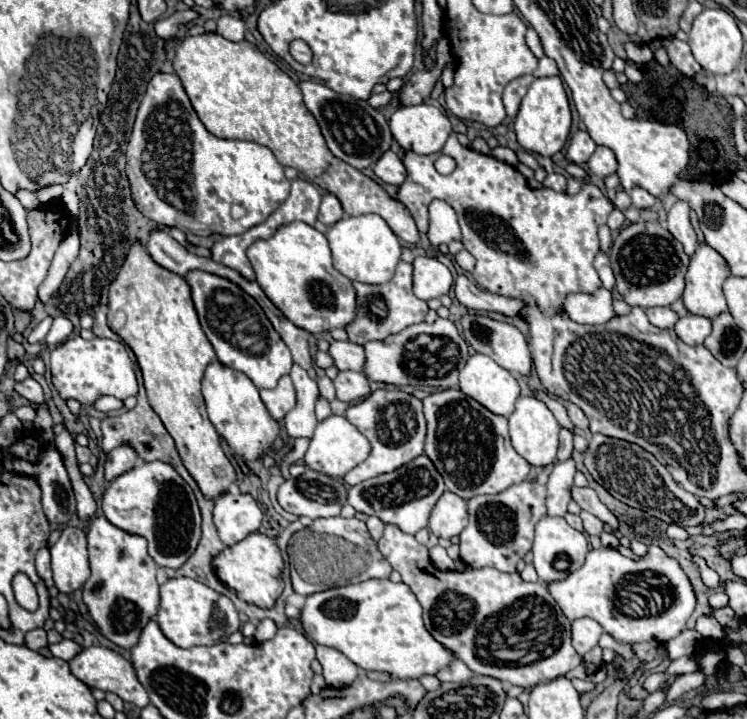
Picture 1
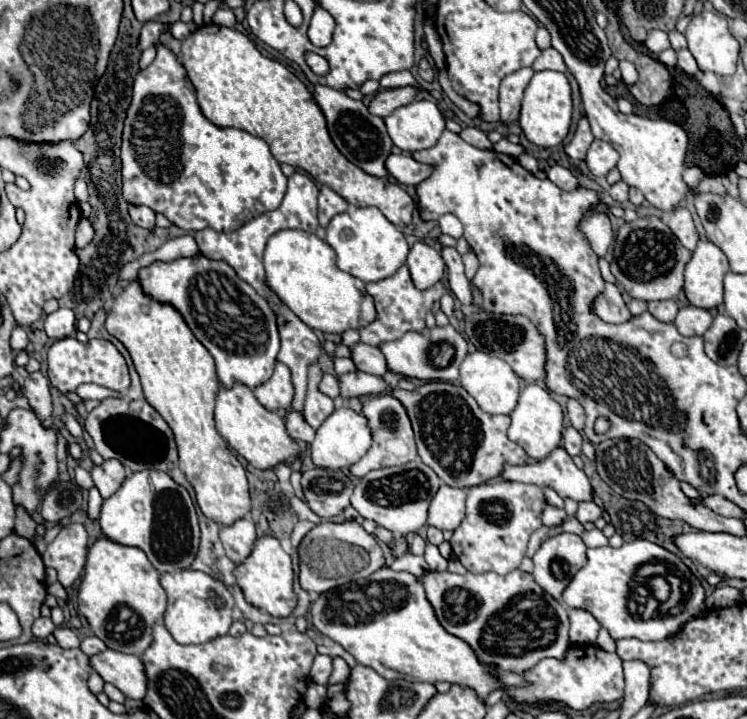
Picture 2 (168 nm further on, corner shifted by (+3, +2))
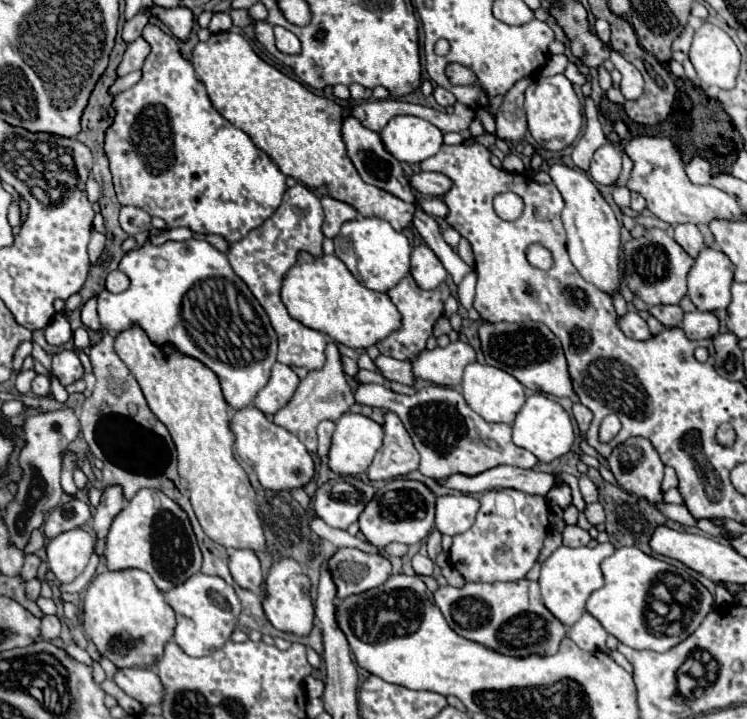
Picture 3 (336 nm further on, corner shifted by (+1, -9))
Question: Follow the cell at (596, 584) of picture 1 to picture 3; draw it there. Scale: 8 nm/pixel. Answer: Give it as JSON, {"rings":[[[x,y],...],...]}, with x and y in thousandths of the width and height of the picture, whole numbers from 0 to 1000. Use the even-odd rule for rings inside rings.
{"rings":[[[829,762],[805,782],[805,796],[810,815],[786,832],[783,848],[831,896],[853,904],[898,904],[928,882],[957,843],[949,821],[920,793],[866,773],[855,762]]]}

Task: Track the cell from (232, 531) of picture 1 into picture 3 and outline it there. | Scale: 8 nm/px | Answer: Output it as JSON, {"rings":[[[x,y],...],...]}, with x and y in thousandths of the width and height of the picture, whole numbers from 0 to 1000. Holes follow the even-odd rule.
{"rings":[[[323,762],[323,765],[307,765],[307,793],[312,807],[336,823],[349,823],[352,798],[347,787],[347,776],[339,765]]]}

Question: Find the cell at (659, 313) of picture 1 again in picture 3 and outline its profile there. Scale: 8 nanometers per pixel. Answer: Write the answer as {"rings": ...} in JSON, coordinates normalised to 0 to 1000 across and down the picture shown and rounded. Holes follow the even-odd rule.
{"rings":[[[874,426],[869,428],[871,439],[877,439],[890,456],[909,453],[914,445],[914,431],[909,426]]]}

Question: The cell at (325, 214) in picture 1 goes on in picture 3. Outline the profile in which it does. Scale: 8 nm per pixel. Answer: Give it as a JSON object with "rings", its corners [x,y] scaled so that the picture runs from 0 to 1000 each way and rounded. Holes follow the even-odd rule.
{"rings":[[[432,273],[430,275],[430,287],[435,292],[435,309],[432,309],[432,325],[438,331],[448,331],[454,325],[454,317],[459,309],[465,306],[475,306],[478,303],[478,292],[470,289],[462,281],[454,281],[443,273]]]}

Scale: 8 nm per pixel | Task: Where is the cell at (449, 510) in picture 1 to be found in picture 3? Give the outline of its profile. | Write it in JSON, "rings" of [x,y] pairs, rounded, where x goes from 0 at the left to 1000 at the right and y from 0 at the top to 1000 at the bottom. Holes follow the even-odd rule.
{"rings":[[[628,687],[590,690],[585,693],[582,734],[590,743],[612,745],[631,734],[639,709],[641,709],[641,698]]]}

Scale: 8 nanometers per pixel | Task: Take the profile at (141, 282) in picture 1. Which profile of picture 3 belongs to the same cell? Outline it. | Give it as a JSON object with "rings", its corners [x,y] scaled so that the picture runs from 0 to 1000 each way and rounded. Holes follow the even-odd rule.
{"rings":[[[178,451],[175,456],[165,459],[154,470],[154,487],[159,498],[173,509],[178,523],[183,526],[199,567],[205,576],[224,592],[234,620],[237,620],[237,637],[240,637],[240,662],[250,670],[250,679],[256,684],[256,701],[261,709],[261,718],[272,734],[272,740],[288,751],[290,757],[299,757],[301,762],[336,762],[341,768],[355,762],[355,745],[349,734],[349,723],[344,718],[344,701],[341,701],[341,682],[333,673],[333,665],[328,654],[320,648],[312,631],[312,604],[307,598],[307,573],[304,559],[296,548],[293,526],[282,512],[277,512],[272,503],[242,492],[229,478],[207,478],[199,473],[197,462]]]}

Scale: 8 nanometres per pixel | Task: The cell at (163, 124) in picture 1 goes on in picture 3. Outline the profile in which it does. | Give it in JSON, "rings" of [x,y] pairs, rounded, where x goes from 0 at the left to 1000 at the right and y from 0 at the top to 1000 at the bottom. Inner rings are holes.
{"rings":[[[197,33],[197,39],[191,42],[191,53],[202,61],[202,75],[197,78],[194,83],[194,92],[191,92],[191,108],[173,125],[162,128],[154,134],[154,150],[157,150],[157,161],[154,161],[154,172],[143,181],[143,200],[141,200],[141,211],[146,217],[146,225],[149,225],[149,242],[151,242],[151,256],[154,256],[154,267],[157,267],[157,275],[165,287],[181,287],[181,289],[189,289],[194,292],[199,300],[213,300],[224,309],[226,317],[253,317],[258,320],[261,325],[293,325],[299,328],[304,337],[317,337],[323,331],[328,331],[339,317],[347,317],[376,284],[376,275],[382,270],[382,245],[373,239],[371,228],[352,211],[347,209],[336,192],[315,178],[312,172],[307,172],[285,147],[282,147],[282,139],[274,128],[274,120],[264,111],[264,103],[256,92],[256,86],[250,86],[242,72],[240,72],[240,64],[237,58],[224,50],[218,42],[213,42],[210,36],[202,36]]]}

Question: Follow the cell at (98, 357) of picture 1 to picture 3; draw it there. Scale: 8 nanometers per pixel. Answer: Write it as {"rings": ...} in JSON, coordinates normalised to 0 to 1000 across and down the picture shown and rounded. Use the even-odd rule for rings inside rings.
{"rings":[[[82,487],[71,495],[68,520],[82,531],[82,537],[92,537],[111,526],[111,506],[98,487]]]}

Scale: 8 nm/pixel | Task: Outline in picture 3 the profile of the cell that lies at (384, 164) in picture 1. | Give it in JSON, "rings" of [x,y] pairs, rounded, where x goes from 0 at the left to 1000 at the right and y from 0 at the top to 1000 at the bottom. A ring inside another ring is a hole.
{"rings":[[[556,239],[545,250],[556,267],[569,273],[593,273],[604,261],[604,250],[588,239]]]}

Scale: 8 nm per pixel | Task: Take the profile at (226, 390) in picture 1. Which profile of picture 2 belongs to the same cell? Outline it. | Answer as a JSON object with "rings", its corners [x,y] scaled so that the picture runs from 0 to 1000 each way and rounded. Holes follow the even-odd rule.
{"rings":[[[317,533],[309,541],[301,538],[293,541],[288,566],[288,591],[290,599],[299,605],[299,611],[307,616],[307,622],[315,624],[320,633],[325,633],[344,652],[368,652],[368,647],[373,644],[392,644],[400,638],[403,622],[398,619],[395,611],[387,608],[379,583],[368,572],[355,569],[339,552],[339,544],[331,535]]]}

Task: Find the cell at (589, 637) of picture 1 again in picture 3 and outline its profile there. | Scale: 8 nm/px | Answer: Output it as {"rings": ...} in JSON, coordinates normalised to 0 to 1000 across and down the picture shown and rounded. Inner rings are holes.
{"rings":[[[780,854],[764,873],[762,873],[762,887],[778,901],[778,904],[807,904],[813,879],[810,873],[791,857]]]}

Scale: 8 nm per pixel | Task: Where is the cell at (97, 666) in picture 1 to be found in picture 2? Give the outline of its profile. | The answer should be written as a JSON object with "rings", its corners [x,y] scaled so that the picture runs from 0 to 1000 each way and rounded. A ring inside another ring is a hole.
{"rings":[[[141,903],[138,908],[122,914],[122,925],[138,942],[138,947],[151,950],[173,972],[194,969],[197,942],[194,942],[191,919],[183,911]]]}

